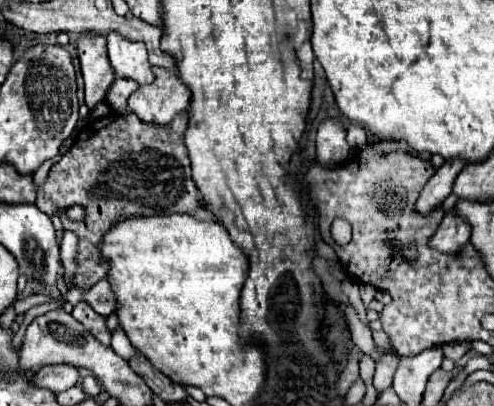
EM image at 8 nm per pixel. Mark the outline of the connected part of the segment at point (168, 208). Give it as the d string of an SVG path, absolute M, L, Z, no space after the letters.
M188 112L178 114L170 124L148 124L142 122L138 116L130 114L128 118L110 114L98 120L90 120L74 138L74 146L50 168L48 180L38 190L36 206L52 216L56 210L62 210L72 204L80 204L86 208L84 222L72 222L64 214L60 214L62 228L76 232L80 238L80 270L76 272L76 282L72 286L90 288L98 280L108 274L108 262L102 258L98 244L102 242L104 234L116 226L120 220L138 218L138 216L168 216L168 214L192 214L194 210L202 208L202 196L192 180L190 172L190 158L184 146L184 132L188 128Z

